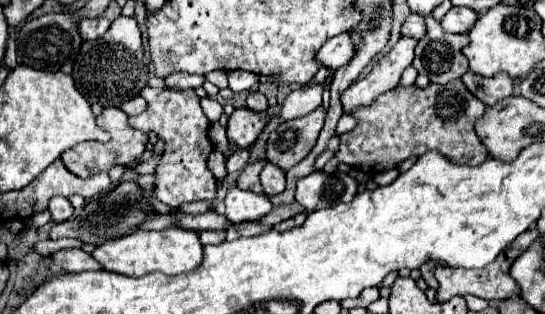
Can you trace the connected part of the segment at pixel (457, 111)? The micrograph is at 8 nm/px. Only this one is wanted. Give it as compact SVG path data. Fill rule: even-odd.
M462 80L448 84L448 88L438 88L438 84L430 84L422 90L416 86L394 88L378 96L370 106L354 112L358 126L340 136L336 158L368 174L396 168L406 158L422 156L430 150L440 152L456 164L478 166L488 158L484 144L474 132L474 122L484 114L484 110L486 106L462 84Z

